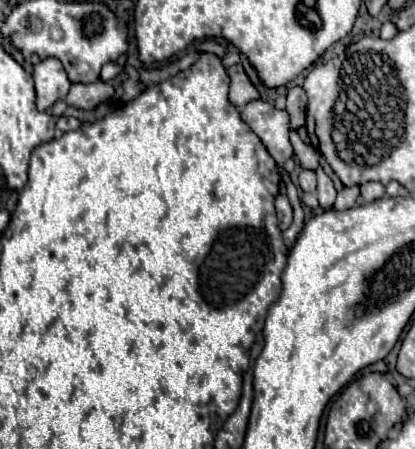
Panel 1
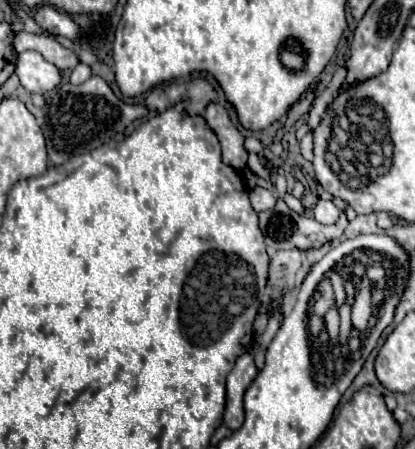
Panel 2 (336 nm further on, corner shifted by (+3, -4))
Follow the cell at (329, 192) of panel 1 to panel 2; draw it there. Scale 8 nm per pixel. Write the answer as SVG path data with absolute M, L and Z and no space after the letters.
M318 199L316 207L314 207L314 219L322 225L332 225L338 221L338 207L332 203L332 201L326 201L326 199Z

